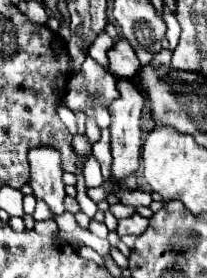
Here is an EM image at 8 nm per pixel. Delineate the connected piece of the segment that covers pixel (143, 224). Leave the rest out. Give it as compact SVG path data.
M139 213L127 217L127 219L119 219L119 227L117 227L117 235L125 237L125 235L141 235L147 229L149 221L145 217L141 217Z

